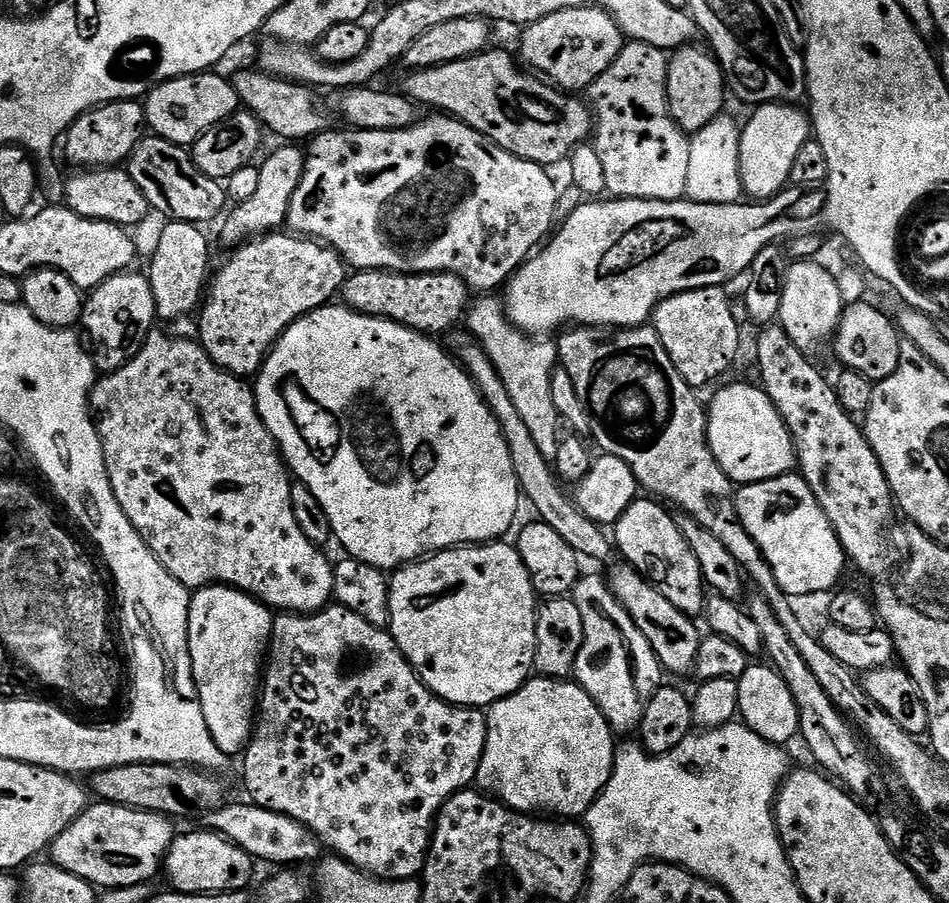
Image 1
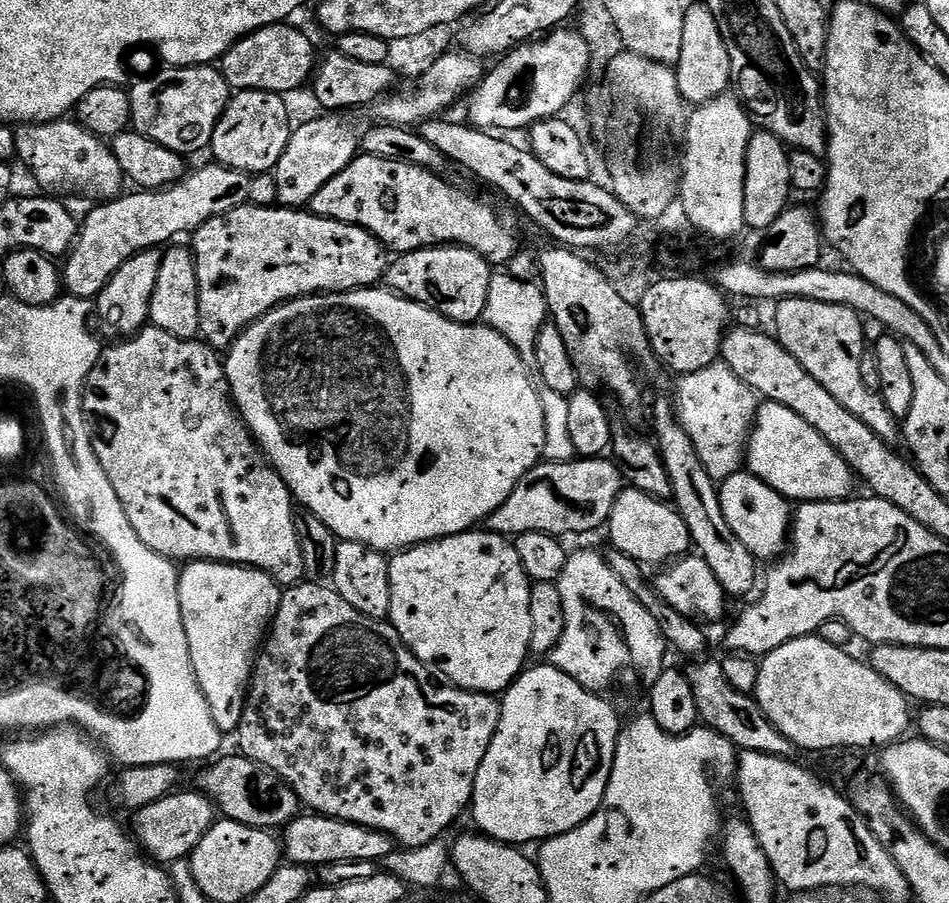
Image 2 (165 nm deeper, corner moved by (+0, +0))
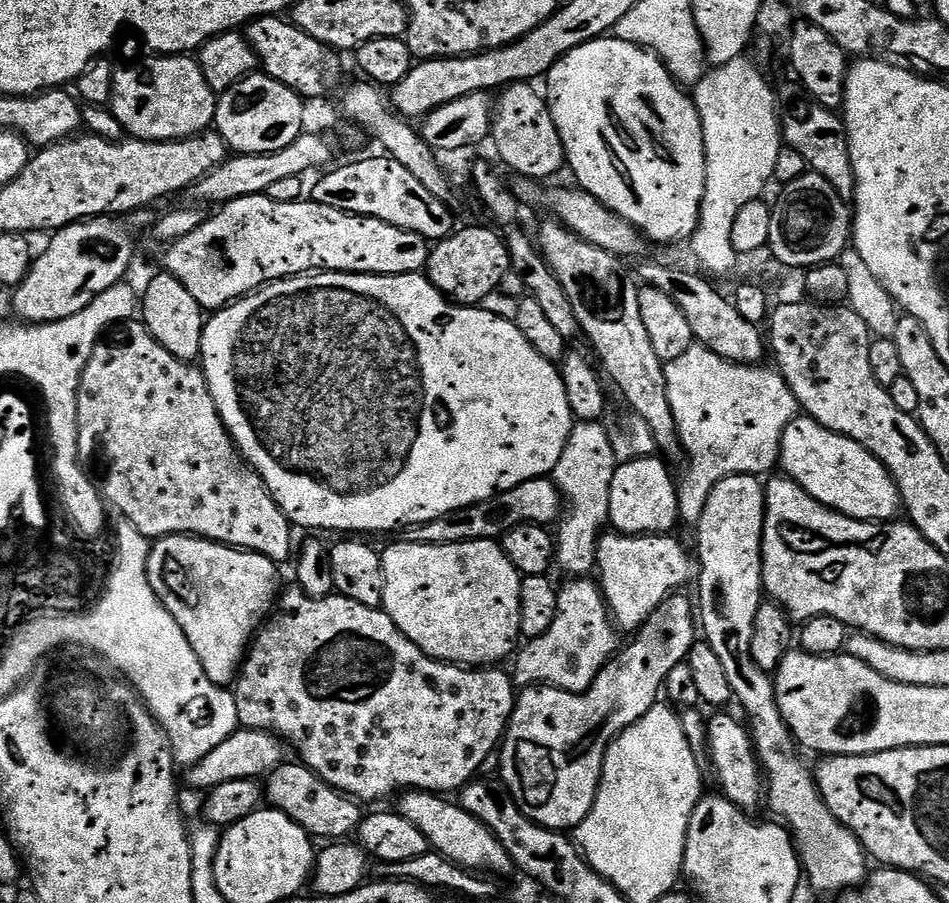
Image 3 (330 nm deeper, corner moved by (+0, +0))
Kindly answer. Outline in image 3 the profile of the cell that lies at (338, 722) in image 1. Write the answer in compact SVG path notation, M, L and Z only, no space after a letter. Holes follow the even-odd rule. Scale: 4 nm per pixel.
M291 586L292 588L283 589L282 595L277 599L269 617L260 625L259 632L256 633L245 656L243 665L234 681L234 695L236 697L236 705L238 706L238 718L240 724L245 728L261 728L264 732L275 732L281 740L292 744L296 747L299 763L305 764L310 770L314 770L314 774L318 774L330 786L334 786L340 792L345 792L357 802L365 802L364 800L384 800L387 796L395 797L397 794L403 793L405 790L415 790L418 792L434 792L437 794L452 794L455 790L463 789L464 785L469 783L477 775L476 772L488 760L488 755L495 753L499 749L505 732L508 731L508 721L512 719L512 712L516 709L516 698L518 695L517 685L514 683L513 677L503 672L500 666L461 666L459 664L446 664L442 660L434 660L421 650L418 646L414 646L414 642L410 642L406 638L406 634L402 634L402 630L398 630L398 626L394 626L394 622L380 608L371 608L370 606L362 606L362 602L354 602L350 598L333 594L331 596L308 596L299 586Z

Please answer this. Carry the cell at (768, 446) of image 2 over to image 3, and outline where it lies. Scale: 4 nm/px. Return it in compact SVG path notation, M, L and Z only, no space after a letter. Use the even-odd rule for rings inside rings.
M807 414L797 415L786 426L779 467L806 494L855 520L894 520L901 511L900 492L882 461L871 456L858 442L822 426Z

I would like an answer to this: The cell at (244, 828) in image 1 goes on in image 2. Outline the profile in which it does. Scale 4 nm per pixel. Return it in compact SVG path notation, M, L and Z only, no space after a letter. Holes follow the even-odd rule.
M301 814L288 823L282 832L282 852L293 864L305 866L323 866L338 862L383 862L394 851L394 841L391 836L373 828L367 828L354 822L342 822L338 818L330 818L319 814Z

